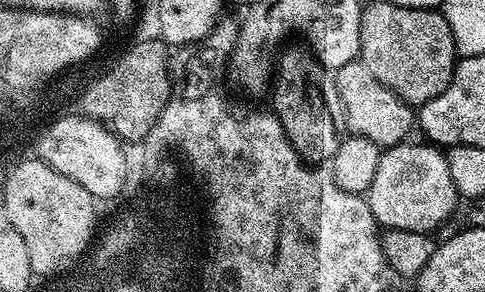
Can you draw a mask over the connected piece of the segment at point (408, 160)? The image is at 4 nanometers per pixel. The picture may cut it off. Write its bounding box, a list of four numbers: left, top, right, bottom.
[366,141,460,234]

